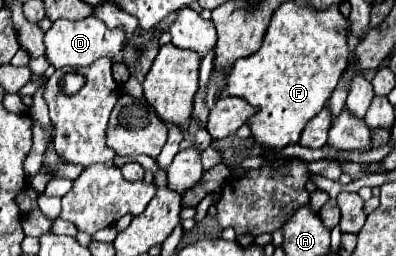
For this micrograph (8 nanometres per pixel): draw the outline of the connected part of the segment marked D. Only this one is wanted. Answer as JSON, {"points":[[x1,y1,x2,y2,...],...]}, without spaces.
{"points":[[89,16,85,20,57,20,45,32,45,56,47,56,49,64,53,64,55,68,63,68,63,66,79,68,79,66,89,66,103,56,117,60,123,50,123,42,125,42,123,28,109,30,95,16]]}

